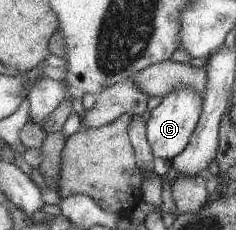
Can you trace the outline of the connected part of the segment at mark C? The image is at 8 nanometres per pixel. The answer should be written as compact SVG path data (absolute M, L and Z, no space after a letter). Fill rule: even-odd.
M190 87L174 89L162 97L158 106L151 110L145 122L145 133L154 158L169 163L174 157L185 150L201 116L203 98Z

